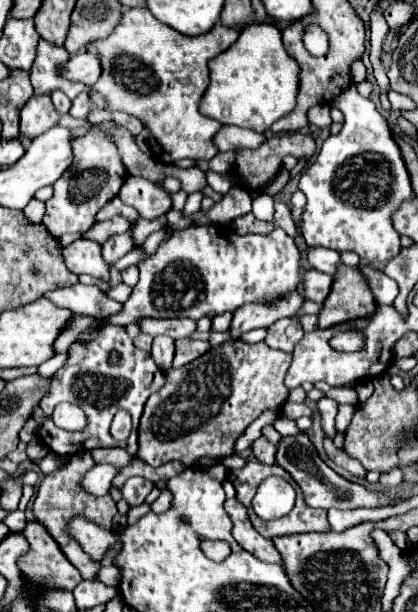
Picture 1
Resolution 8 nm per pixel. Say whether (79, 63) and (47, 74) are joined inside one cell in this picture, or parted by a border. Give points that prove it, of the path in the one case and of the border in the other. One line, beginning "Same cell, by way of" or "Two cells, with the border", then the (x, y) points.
Two cells, with the border (70, 54), (69, 60), (66, 63), (60, 64), (60, 66), (58, 66), (59, 75), (63, 79), (66, 79), (67, 81), (82, 83), (87, 89)

